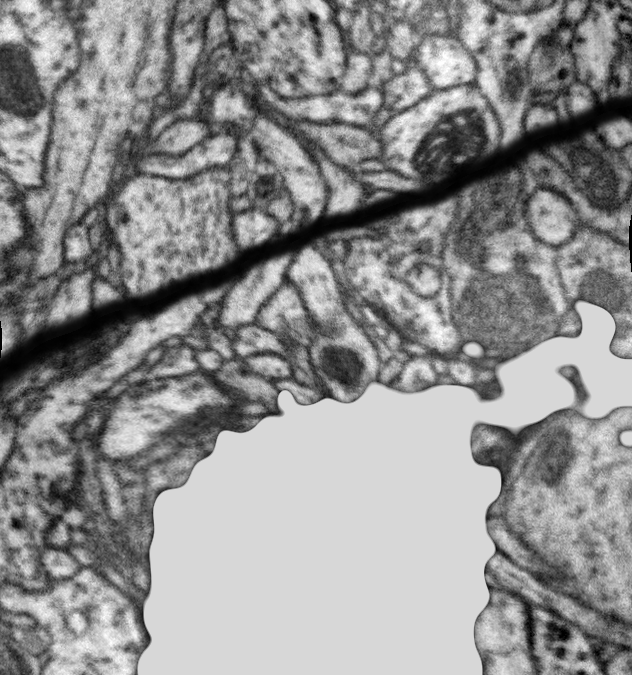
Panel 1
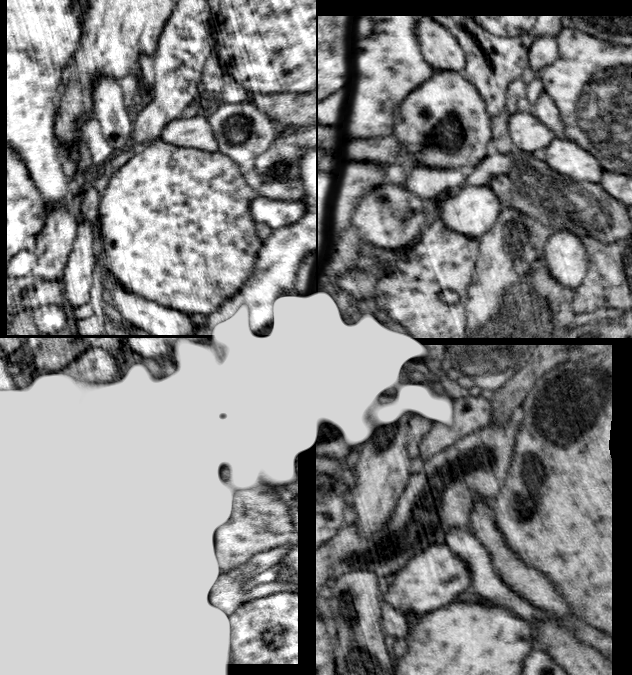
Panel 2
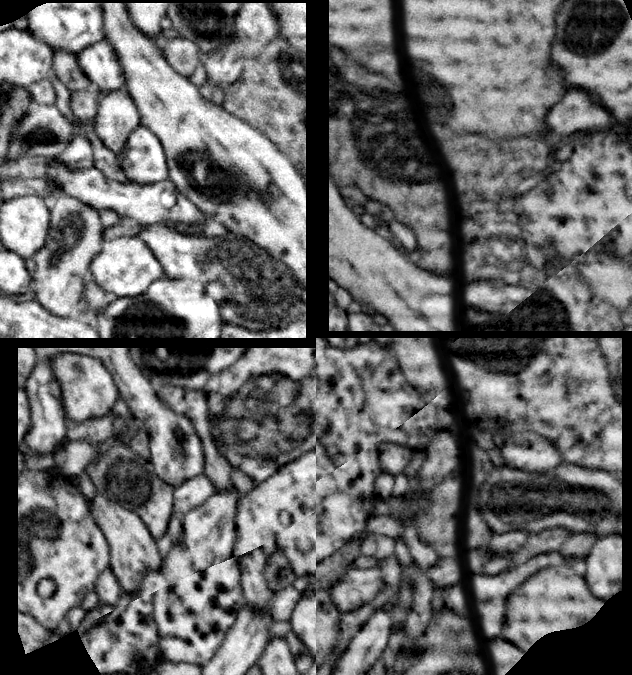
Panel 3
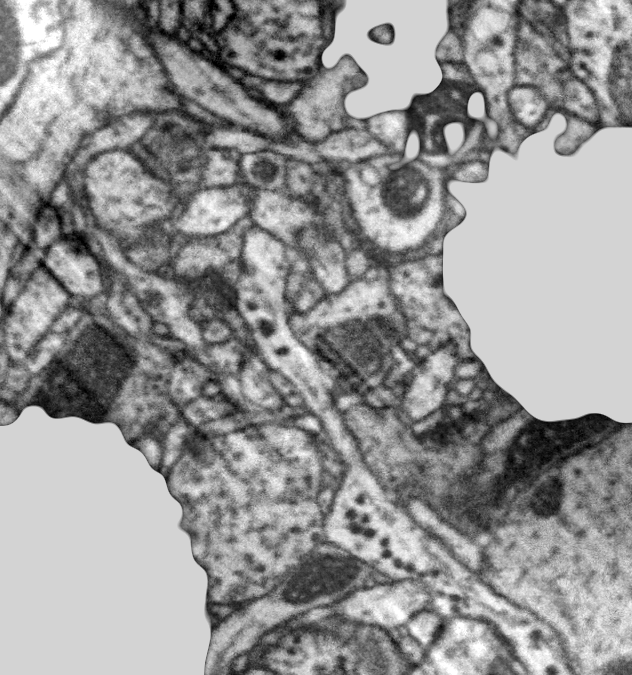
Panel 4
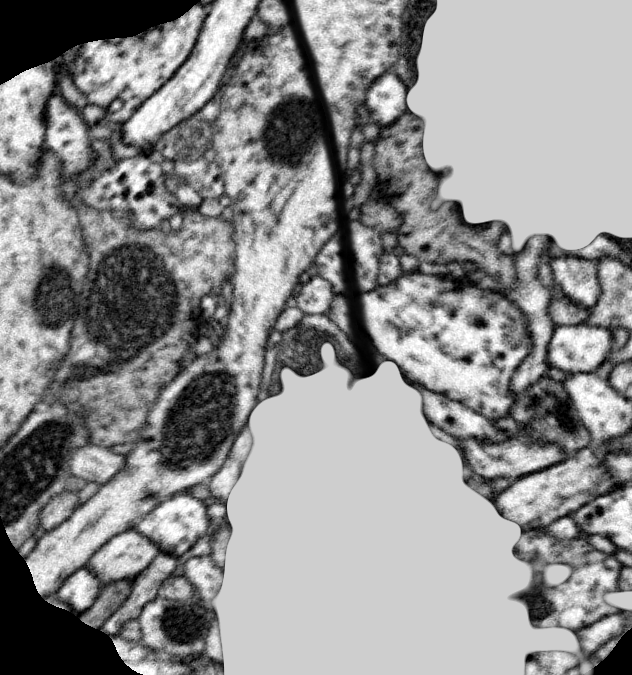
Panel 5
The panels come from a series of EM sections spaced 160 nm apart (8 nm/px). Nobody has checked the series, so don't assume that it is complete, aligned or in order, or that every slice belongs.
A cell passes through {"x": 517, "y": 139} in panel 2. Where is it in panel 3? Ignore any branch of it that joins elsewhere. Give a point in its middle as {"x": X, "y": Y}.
{"x": 8, "y": 271}

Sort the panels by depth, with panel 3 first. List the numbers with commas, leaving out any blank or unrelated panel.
3, 5, 4, 1, 2

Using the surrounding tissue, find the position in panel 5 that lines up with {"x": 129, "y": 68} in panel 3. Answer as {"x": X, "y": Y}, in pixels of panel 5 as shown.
{"x": 88, "y": 549}

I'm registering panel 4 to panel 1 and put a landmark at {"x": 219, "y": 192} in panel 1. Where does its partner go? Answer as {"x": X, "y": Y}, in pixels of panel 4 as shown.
{"x": 211, "y": 172}

